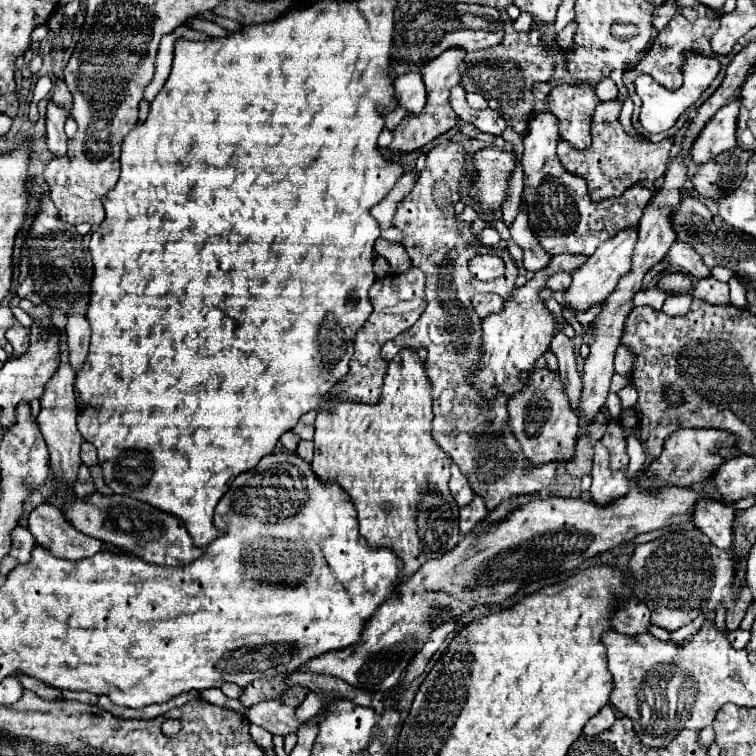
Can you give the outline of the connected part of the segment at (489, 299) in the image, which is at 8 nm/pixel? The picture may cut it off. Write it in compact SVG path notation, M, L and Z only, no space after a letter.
M482 293L482 295L472 297L472 307L478 313L478 317L484 319L492 313L500 313L504 309L504 299L494 293Z

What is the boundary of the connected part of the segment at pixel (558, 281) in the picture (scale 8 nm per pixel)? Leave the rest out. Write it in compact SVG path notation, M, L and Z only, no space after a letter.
M552 275L552 277L548 277L546 287L552 289L552 291L566 291L568 283L570 283L570 277L556 277L556 275Z

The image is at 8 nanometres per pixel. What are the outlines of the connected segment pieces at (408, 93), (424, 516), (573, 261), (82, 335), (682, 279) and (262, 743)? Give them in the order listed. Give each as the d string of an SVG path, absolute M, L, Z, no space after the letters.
M404 73L392 81L392 87L394 87L394 99L396 99L398 107L402 107L410 113L422 111L426 91L424 91L420 73Z
M404 349L402 355L398 355L396 359L392 359L388 363L388 373L384 377L384 391L382 391L382 399L380 403L376 403L376 407L366 407L364 403L332 403L332 411L330 413L320 413L316 417L316 437L314 437L314 459L312 459L312 469L314 469L314 475L322 481L322 483L336 483L342 491L346 491L350 495L350 501L354 503L356 507L356 513L358 513L358 523L360 523L360 533L362 537L368 541L370 547L378 549L378 547L390 547L398 557L400 561L404 563L398 579L406 579L406 577L412 577L428 559L434 559L434 557L440 557L444 553L448 553L460 539L460 529L458 529L458 507L456 507L456 501L452 499L450 491L448 491L448 479L450 479L450 465L452 465L452 459L438 447L438 443L432 439L432 419L434 419L434 413L432 413L432 395L430 395L430 383L428 383L428 377L426 377L426 369L424 365L420 363L416 351L412 349Z
M556 255L552 259L552 267L548 267L550 271L566 271L572 273L580 263L584 263L586 257L582 255Z
M70 311L66 317L68 317L66 335L68 335L68 347L70 347L70 363L72 363L74 371L80 371L80 367L88 355L90 325L82 313Z
M666 273L660 277L660 285L664 285L670 291L682 291L684 293L684 291L690 291L692 281L682 273Z
M250 725L250 735L252 735L252 739L256 741L258 747L262 747L262 749L272 749L272 747L274 747L274 745L272 745L272 735L270 735L264 727Z

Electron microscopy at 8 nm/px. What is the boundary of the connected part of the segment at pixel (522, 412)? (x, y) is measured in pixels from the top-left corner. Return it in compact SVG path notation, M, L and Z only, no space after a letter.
M536 369L532 373L532 383L524 389L524 395L508 403L508 415L510 429L532 467L546 463L568 463L574 459L574 445L580 427L570 409L568 397L564 395L564 385L556 373L550 369Z

